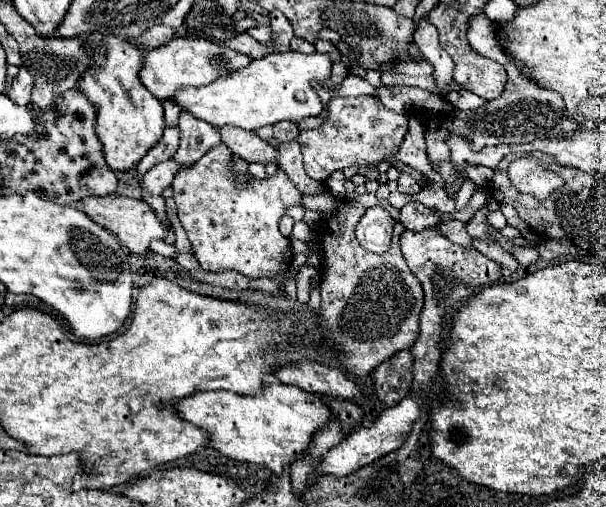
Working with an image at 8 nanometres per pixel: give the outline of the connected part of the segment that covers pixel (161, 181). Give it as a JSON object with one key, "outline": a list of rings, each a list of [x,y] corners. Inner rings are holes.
{"outline":[[[169,159],[169,161],[163,161],[163,163],[157,163],[151,171],[147,171],[147,175],[143,177],[143,187],[153,193],[153,195],[161,195],[167,187],[171,187],[173,183],[173,177],[177,171],[185,169],[181,163],[177,163],[175,159]]]}

